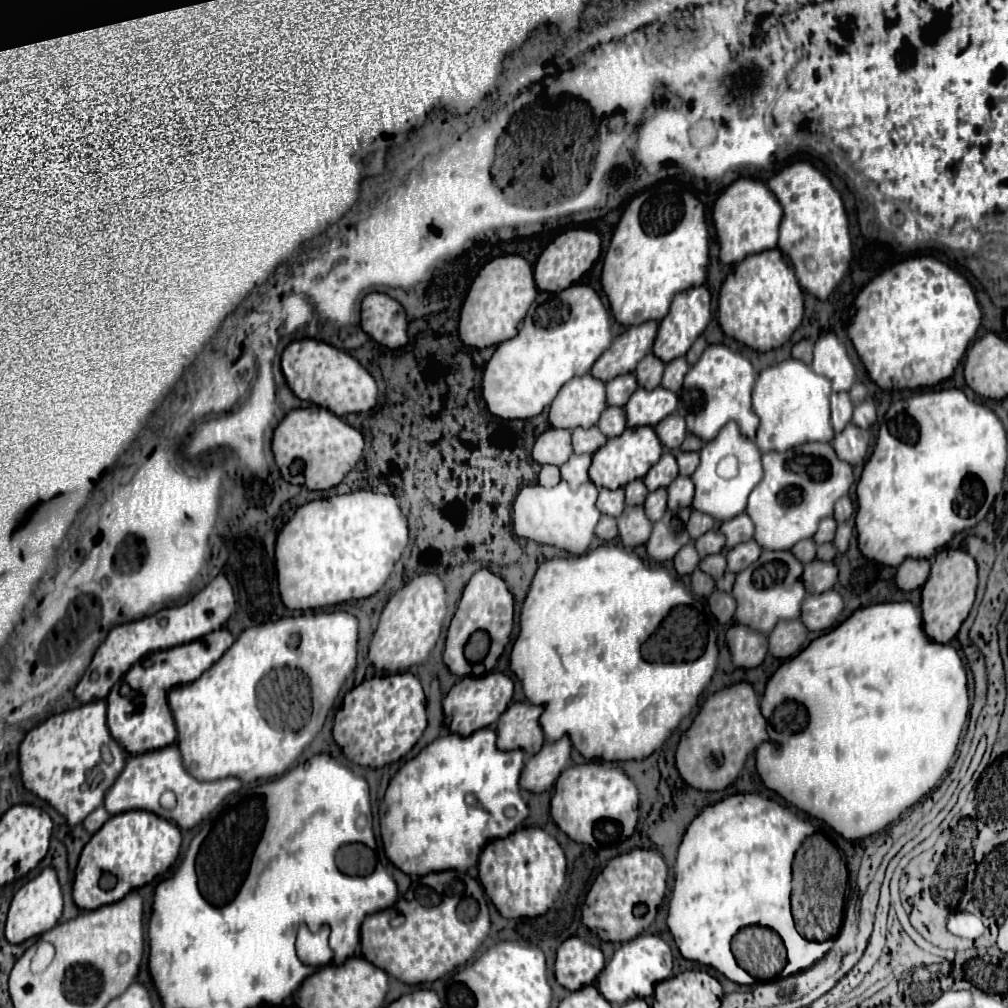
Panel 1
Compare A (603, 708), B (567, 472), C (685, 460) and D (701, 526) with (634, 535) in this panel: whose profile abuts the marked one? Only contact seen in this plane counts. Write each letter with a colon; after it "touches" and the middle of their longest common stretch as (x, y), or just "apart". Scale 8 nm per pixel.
A: touches (626, 547)
B: apart
C: apart
D: apart

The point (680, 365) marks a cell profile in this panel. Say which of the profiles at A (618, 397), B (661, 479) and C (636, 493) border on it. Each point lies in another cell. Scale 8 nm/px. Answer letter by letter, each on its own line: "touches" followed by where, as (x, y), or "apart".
A: apart
B: apart
C: apart

